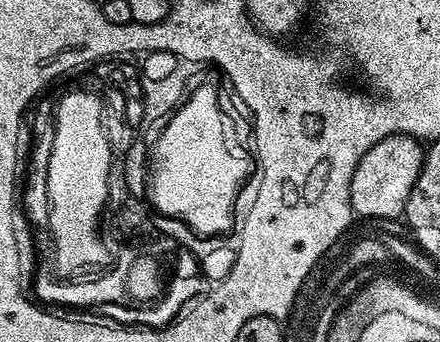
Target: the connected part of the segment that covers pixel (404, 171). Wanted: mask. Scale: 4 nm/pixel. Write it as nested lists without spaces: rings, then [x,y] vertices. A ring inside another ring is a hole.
[[[403,133],[392,135],[388,139],[380,139],[376,147],[360,159],[356,171],[352,175],[350,188],[350,205],[355,214],[362,217],[398,217],[406,211],[406,200],[422,170],[424,145],[419,138],[409,137]]]

